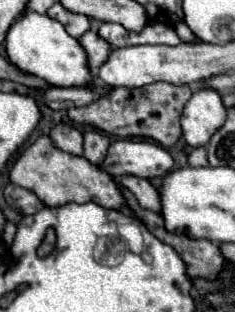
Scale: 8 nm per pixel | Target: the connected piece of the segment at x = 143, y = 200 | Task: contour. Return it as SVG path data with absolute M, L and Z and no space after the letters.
M123 176L121 184L135 194L141 208L151 210L151 212L161 212L159 190L149 180L141 180L141 178L135 178L135 176Z

